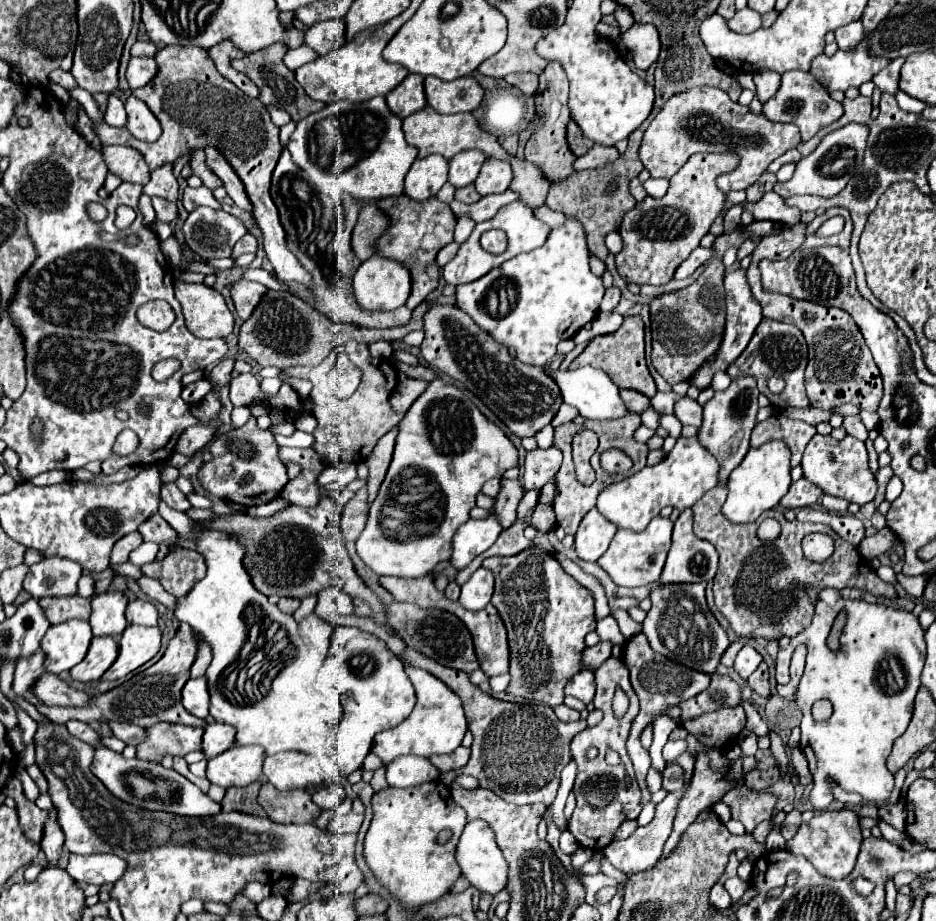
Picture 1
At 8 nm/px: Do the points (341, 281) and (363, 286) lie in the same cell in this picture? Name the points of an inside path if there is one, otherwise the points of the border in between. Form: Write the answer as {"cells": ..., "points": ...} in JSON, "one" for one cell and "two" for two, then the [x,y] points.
{"cells":"two","points":[[361,262],[361,265],[358,267],[358,270],[356,271],[356,273],[354,273],[353,276],[353,290],[357,302],[368,311],[393,311]]}

